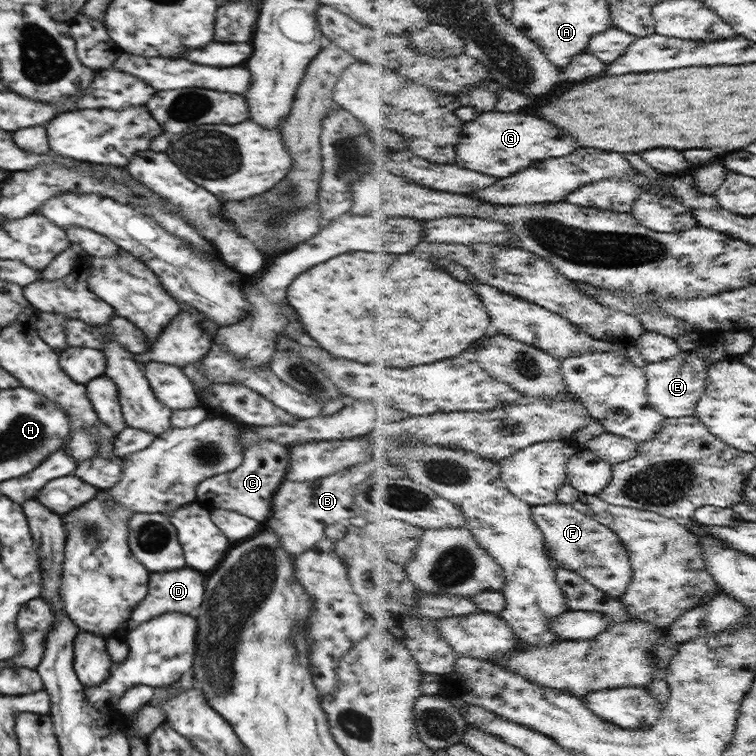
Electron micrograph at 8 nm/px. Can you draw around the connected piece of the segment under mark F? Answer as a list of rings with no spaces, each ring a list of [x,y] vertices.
[[[564,503],[541,504],[533,507],[533,515],[545,533],[554,563],[574,569],[613,597],[622,598],[633,583],[635,568],[629,548],[612,527]]]

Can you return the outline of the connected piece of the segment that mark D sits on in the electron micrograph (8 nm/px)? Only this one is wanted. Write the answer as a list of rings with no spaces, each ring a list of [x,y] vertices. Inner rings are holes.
[[[184,567],[174,571],[153,572],[149,574],[148,592],[146,596],[137,603],[131,612],[130,618],[124,622],[129,631],[134,630],[139,624],[160,616],[165,612],[181,612],[190,614],[192,610],[198,610],[202,604],[205,593],[204,574],[196,572],[196,569]]]

